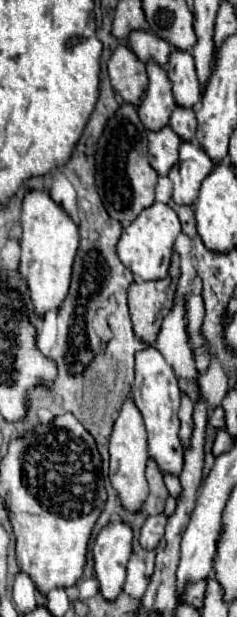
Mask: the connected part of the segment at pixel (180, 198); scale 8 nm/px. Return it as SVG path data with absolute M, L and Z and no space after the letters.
M183 143L179 149L179 161L169 171L173 183L173 201L177 205L195 205L201 181L211 173L213 161L195 143Z

